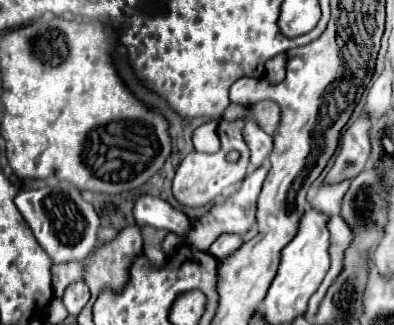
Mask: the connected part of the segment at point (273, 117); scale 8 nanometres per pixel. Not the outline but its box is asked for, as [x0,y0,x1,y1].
[251,100,281,134]

